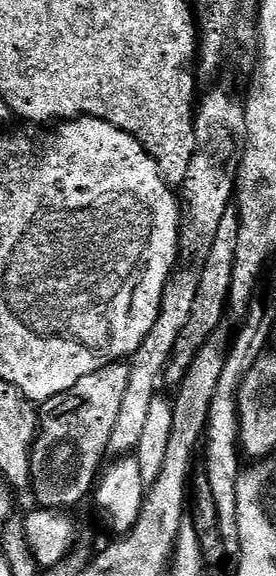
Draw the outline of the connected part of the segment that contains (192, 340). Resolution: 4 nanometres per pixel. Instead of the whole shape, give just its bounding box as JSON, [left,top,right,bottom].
[165,204,239,384]

